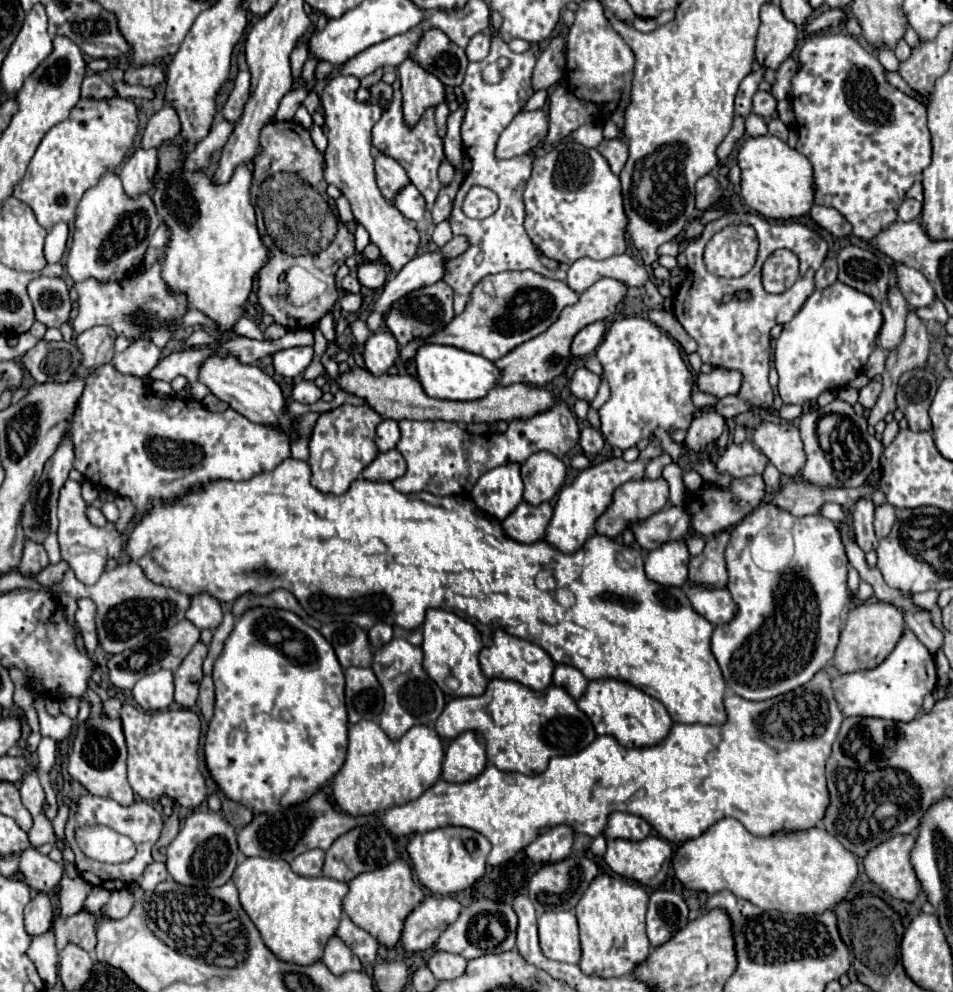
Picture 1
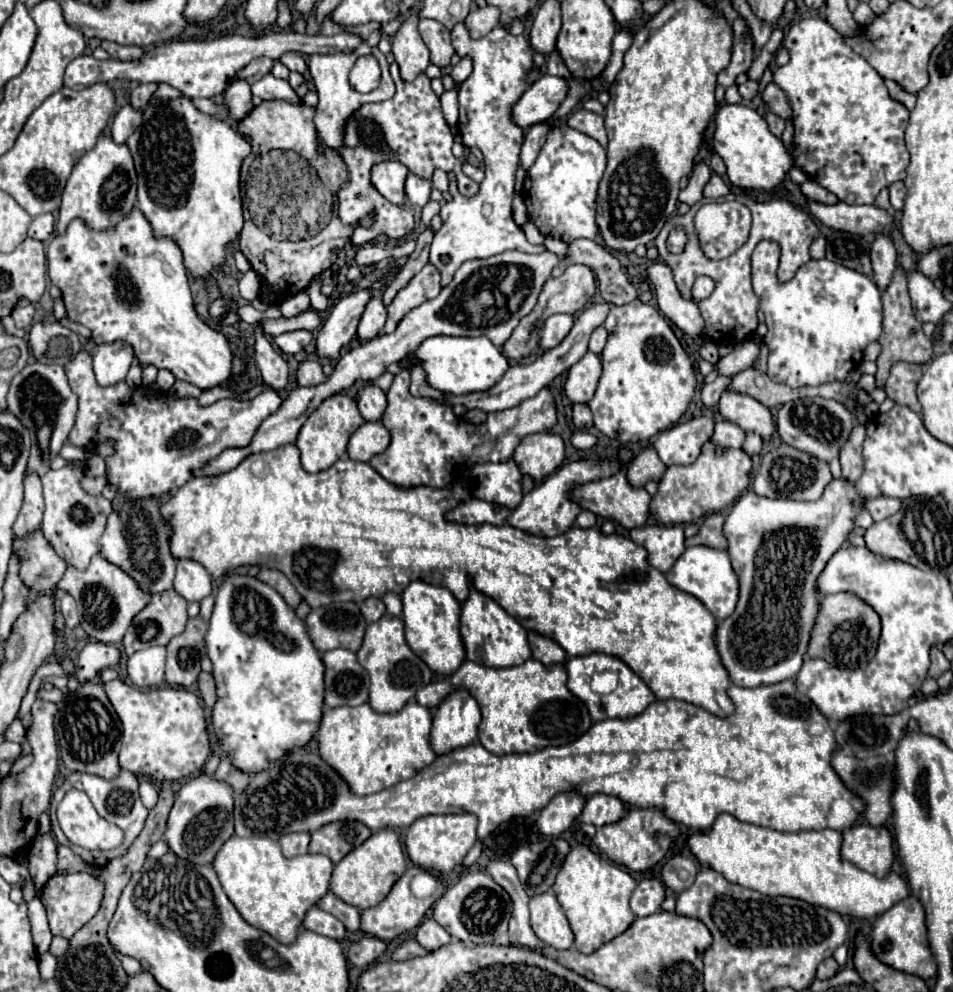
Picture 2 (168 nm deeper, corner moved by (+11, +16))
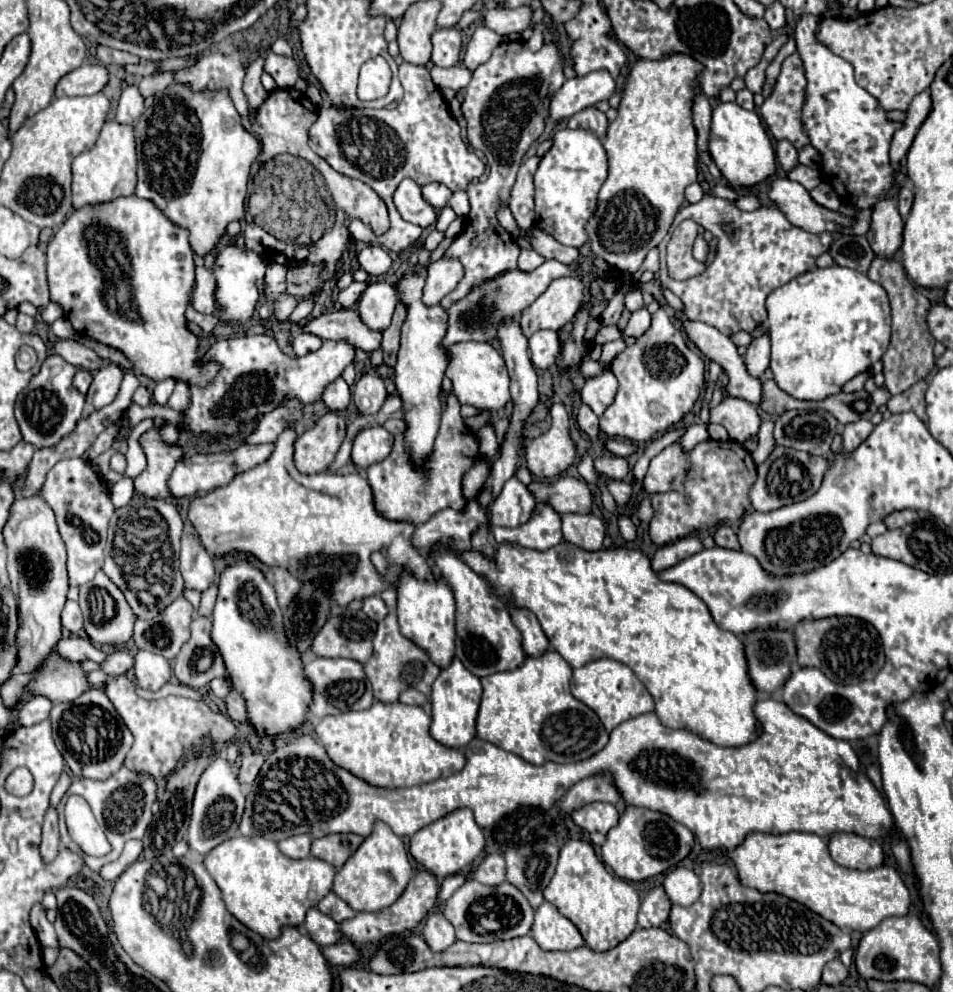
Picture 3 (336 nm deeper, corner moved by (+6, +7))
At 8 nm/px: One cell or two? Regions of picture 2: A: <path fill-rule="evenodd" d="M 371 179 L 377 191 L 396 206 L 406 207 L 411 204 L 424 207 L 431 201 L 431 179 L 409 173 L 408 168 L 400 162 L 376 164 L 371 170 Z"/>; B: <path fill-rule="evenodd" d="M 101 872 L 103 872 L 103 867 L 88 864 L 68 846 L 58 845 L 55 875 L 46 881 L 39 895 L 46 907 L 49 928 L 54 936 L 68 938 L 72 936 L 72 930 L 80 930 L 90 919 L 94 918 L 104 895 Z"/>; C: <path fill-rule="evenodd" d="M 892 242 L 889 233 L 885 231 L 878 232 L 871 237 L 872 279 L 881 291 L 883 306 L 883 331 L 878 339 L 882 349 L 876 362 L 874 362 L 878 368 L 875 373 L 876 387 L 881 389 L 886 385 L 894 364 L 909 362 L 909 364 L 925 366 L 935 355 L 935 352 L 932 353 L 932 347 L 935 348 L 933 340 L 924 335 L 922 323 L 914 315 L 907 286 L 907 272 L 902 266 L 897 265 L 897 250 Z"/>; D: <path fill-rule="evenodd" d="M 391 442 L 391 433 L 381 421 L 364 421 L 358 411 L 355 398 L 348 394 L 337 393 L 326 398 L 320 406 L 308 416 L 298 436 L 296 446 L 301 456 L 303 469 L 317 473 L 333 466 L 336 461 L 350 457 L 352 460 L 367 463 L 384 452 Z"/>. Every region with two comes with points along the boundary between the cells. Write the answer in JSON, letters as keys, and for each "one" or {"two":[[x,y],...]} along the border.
{"A":{"two":[[409,173],[404,180],[404,193],[408,203]]},"B":{"two":[[55,875],[82,871],[100,879]]},"C":{"two":[[897,265],[887,285],[880,290]]},"D":{"two":[[364,421],[347,439],[346,456]]}}

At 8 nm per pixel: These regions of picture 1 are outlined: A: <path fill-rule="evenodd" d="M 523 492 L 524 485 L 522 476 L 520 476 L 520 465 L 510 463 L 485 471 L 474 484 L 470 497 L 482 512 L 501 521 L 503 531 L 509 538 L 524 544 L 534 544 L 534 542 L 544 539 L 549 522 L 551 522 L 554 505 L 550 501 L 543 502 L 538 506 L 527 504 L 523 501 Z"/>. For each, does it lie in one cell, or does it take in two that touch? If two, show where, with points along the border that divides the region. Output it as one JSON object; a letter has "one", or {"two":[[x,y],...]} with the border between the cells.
{"A":{"two":[[522,500],[512,511],[501,521]]}}

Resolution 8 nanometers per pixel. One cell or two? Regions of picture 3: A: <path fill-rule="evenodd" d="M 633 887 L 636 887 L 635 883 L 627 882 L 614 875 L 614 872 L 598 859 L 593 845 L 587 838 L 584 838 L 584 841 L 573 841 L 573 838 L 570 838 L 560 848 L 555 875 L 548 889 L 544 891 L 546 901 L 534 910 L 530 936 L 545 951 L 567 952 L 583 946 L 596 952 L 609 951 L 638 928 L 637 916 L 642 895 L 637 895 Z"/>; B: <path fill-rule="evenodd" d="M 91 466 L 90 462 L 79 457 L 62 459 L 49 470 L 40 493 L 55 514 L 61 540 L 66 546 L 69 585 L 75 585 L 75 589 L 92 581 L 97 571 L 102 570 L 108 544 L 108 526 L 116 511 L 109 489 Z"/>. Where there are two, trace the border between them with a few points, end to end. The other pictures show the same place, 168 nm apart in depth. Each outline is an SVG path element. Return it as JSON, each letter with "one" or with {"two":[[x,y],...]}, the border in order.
{"A":{"two":[[546,900],[576,927],[585,945]]},"B":"one"}

